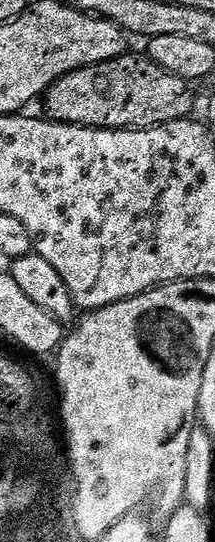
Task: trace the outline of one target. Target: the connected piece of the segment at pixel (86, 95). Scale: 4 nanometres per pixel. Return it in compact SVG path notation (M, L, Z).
M125 54L110 62L98 62L74 70L54 81L42 97L47 119L58 124L81 124L83 128L153 128L175 120L186 120L193 115L192 88L189 81L178 78L162 66L158 66L147 55Z

